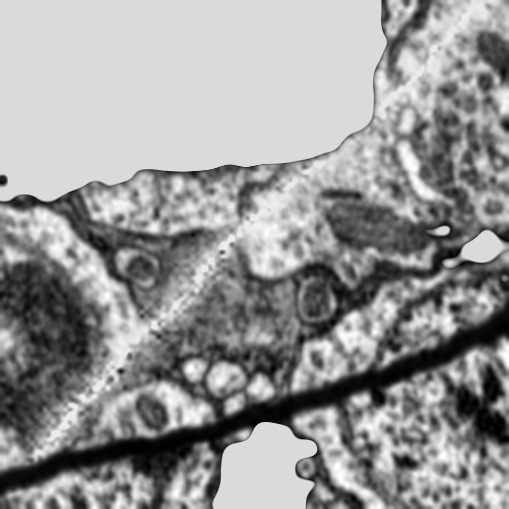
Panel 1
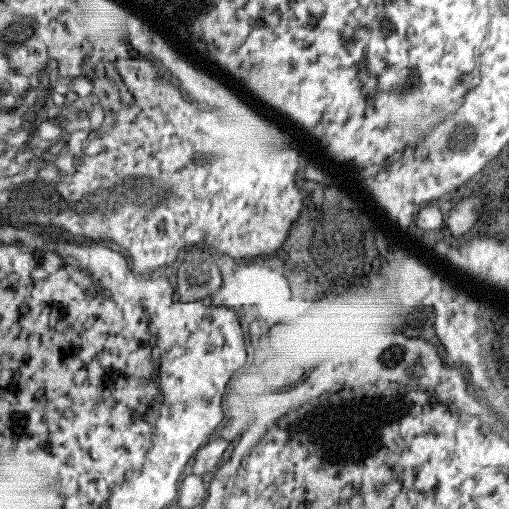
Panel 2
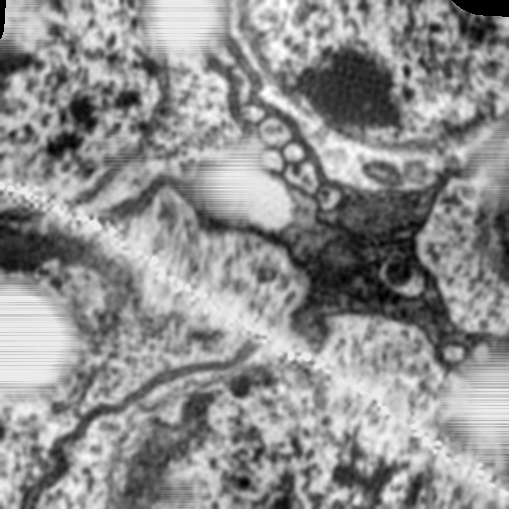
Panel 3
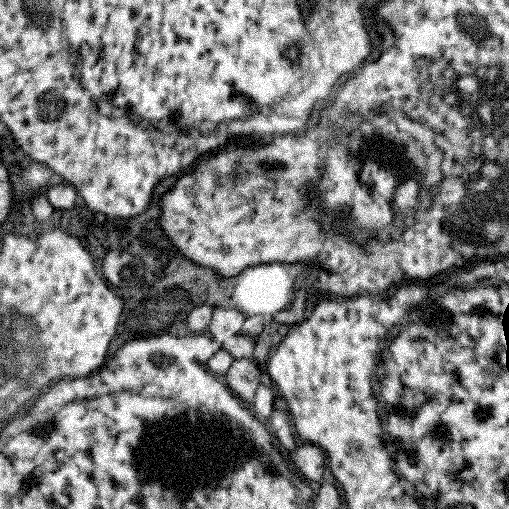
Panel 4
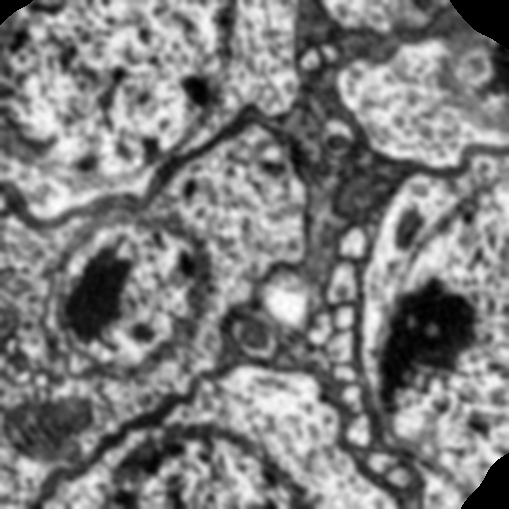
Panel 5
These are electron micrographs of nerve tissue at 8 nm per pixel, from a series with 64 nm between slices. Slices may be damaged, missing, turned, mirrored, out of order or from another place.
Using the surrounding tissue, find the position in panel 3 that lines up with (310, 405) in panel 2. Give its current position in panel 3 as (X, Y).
(314, 105)

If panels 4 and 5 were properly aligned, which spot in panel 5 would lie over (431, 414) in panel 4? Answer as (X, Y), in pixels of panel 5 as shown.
(257, 497)

